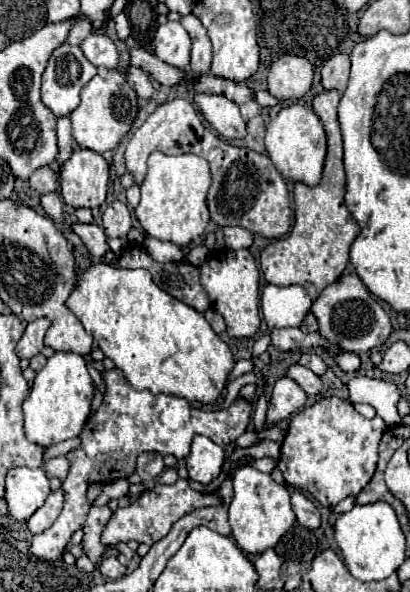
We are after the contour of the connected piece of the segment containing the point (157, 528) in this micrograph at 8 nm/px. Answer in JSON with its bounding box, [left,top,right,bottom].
[102,479,220,545]

